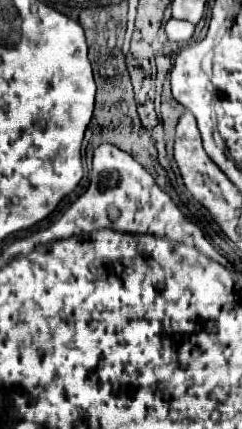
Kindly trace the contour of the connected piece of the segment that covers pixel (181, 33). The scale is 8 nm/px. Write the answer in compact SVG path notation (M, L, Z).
M171 18L165 26L165 32L167 32L167 38L171 42L187 42L191 36L193 36L193 30L195 26L191 22L185 22L185 20L175 20Z

